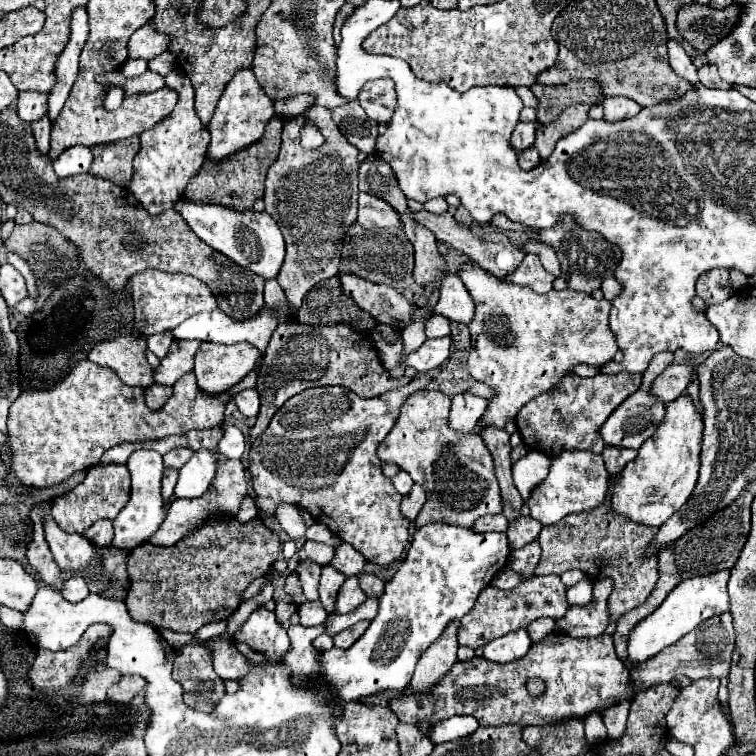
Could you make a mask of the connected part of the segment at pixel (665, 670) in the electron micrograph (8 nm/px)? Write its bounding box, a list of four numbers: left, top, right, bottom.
[631,612,735,692]

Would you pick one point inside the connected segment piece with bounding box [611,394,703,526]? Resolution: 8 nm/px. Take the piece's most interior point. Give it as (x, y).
(659, 481)

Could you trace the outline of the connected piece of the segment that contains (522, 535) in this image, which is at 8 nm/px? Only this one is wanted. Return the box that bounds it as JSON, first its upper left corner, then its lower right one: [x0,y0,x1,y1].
[507,516,543,548]

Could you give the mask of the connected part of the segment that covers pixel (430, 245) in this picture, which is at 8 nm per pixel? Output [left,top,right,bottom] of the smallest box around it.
[401,212,447,284]

